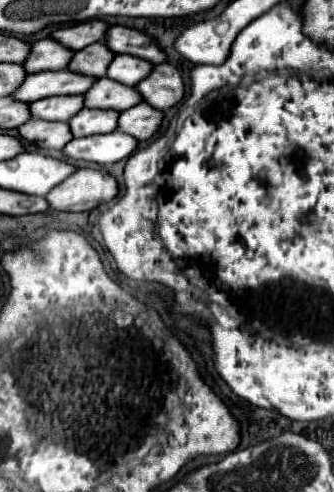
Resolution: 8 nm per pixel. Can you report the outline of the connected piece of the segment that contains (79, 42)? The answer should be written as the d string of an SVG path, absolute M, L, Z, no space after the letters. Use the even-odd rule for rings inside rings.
M91 19L91 21L83 21L79 25L73 25L73 27L59 27L49 37L53 41L57 41L59 45L63 45L65 49L79 51L79 49L83 49L83 47L87 47L91 43L101 41L107 27L109 25L105 21Z

